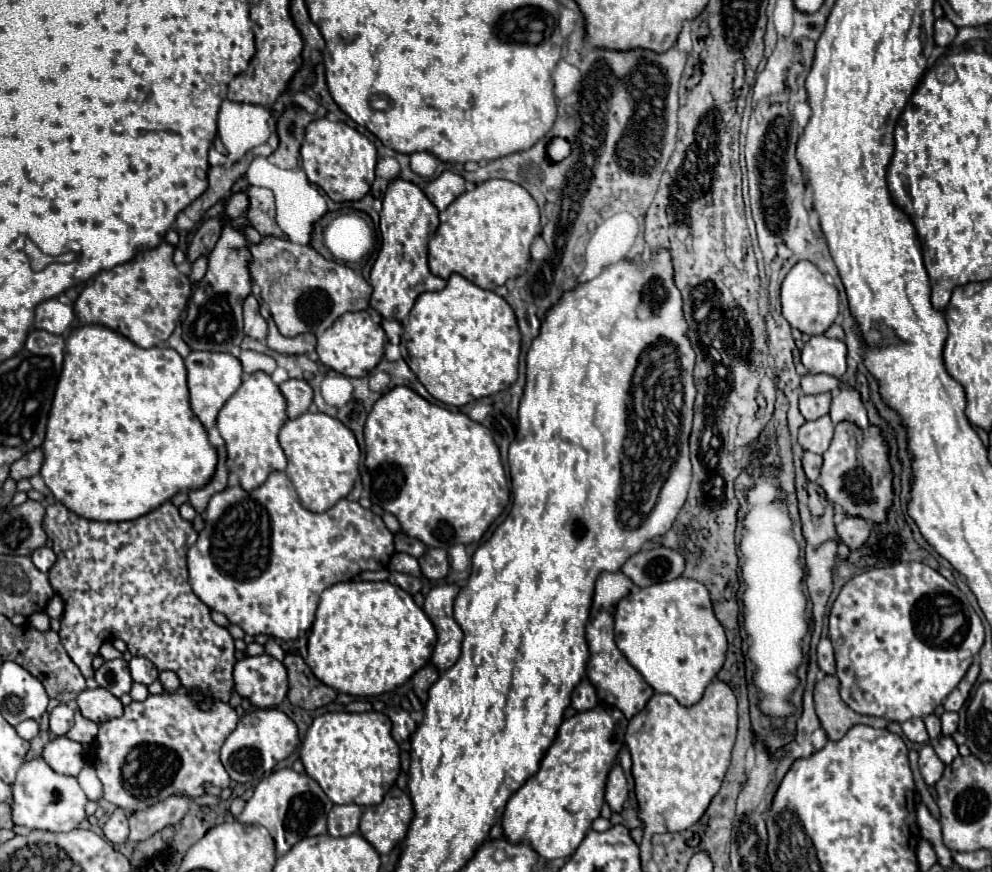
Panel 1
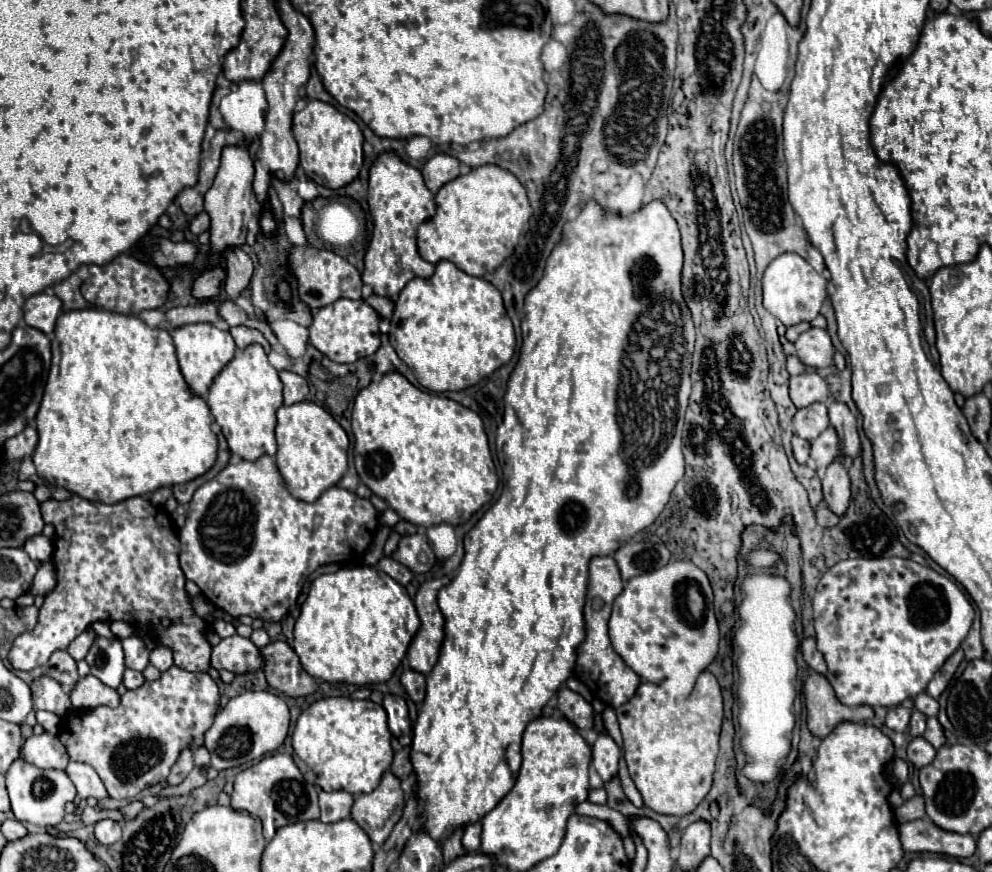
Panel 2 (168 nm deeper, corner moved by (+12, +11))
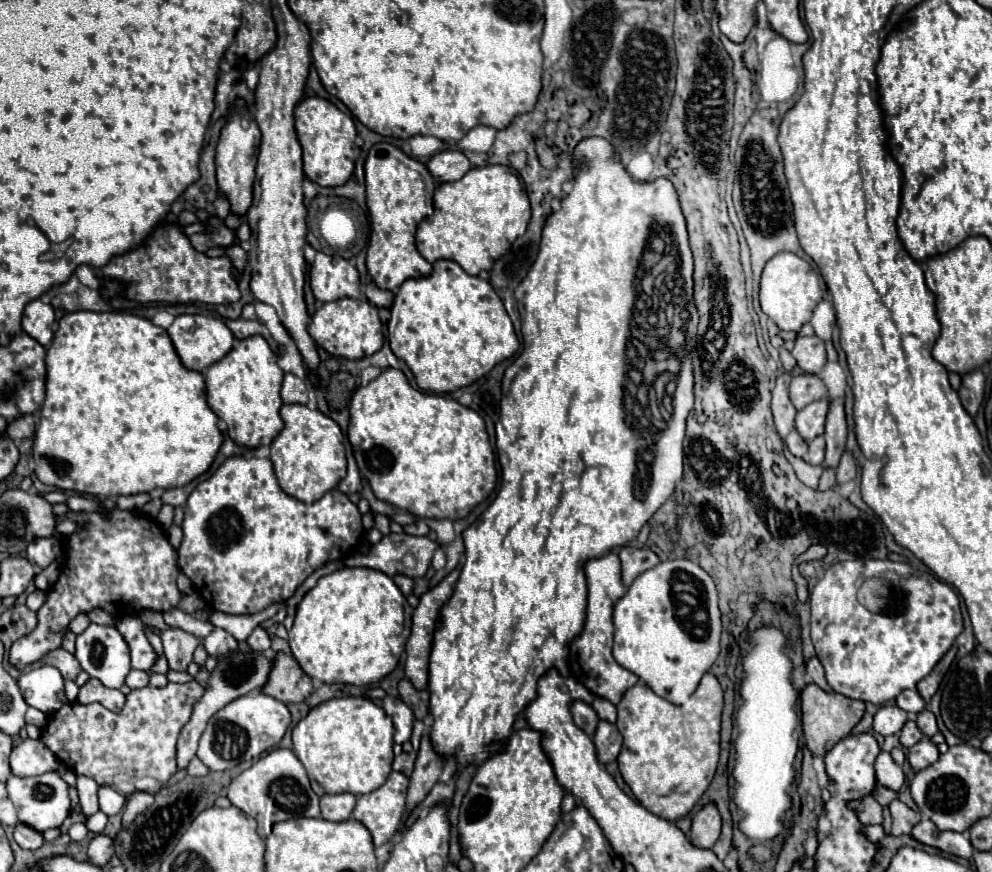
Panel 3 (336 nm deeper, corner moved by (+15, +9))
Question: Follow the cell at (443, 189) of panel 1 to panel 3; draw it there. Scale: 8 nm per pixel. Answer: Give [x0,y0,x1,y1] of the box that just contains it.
[428,149,472,185]

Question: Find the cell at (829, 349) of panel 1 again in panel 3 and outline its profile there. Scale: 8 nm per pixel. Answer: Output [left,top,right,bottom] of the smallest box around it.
[792,337,826,375]

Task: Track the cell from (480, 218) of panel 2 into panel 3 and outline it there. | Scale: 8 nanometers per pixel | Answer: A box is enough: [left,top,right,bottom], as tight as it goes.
[416,165,530,275]

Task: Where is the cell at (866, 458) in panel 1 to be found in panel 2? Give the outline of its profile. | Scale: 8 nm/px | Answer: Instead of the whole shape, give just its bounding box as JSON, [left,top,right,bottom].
[811,427,845,469]

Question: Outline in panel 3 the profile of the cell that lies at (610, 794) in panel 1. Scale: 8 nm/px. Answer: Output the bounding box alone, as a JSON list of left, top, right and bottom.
[594,721,622,763]

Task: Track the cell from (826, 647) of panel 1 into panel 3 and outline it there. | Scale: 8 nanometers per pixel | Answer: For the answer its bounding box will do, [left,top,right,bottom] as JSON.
[806,657,832,691]

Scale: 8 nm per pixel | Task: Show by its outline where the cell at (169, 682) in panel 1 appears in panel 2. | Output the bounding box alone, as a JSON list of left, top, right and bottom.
[149,647,173,671]

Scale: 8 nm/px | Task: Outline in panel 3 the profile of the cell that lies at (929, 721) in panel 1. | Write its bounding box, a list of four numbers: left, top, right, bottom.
[900,719,924,747]

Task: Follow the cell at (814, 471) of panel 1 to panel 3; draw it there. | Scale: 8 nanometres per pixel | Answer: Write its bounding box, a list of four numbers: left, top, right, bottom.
[786,429,808,457]

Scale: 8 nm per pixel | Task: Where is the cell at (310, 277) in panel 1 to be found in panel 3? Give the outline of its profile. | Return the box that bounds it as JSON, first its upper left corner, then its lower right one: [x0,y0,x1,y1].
[310,253,360,301]

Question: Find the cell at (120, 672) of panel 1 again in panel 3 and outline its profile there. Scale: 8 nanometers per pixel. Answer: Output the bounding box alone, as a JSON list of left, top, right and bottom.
[74,623,130,689]

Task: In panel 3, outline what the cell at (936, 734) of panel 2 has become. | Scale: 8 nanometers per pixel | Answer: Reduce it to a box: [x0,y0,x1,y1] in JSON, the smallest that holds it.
[916,709,938,737]

